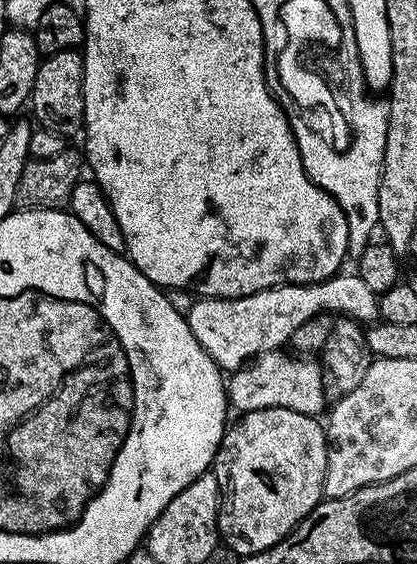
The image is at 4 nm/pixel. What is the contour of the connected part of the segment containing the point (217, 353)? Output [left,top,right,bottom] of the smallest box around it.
[188,272,379,372]

